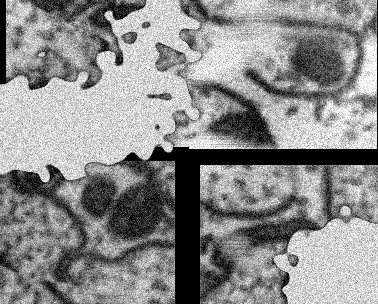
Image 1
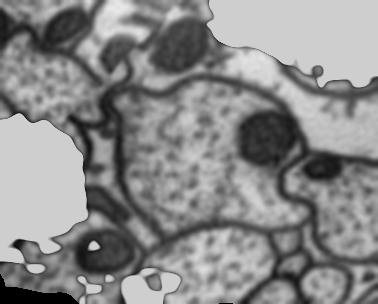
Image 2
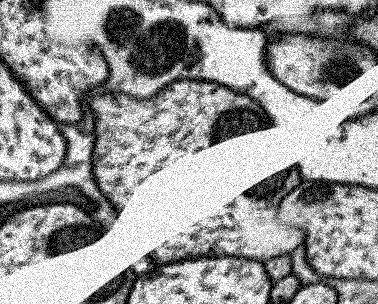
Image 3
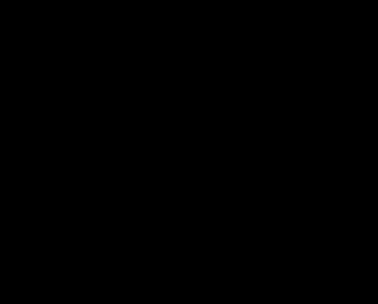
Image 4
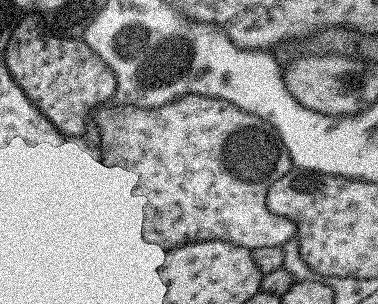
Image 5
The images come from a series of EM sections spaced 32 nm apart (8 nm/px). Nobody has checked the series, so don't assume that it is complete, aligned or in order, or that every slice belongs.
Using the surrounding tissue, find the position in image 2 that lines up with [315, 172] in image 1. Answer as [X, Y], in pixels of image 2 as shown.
[110, 139]

